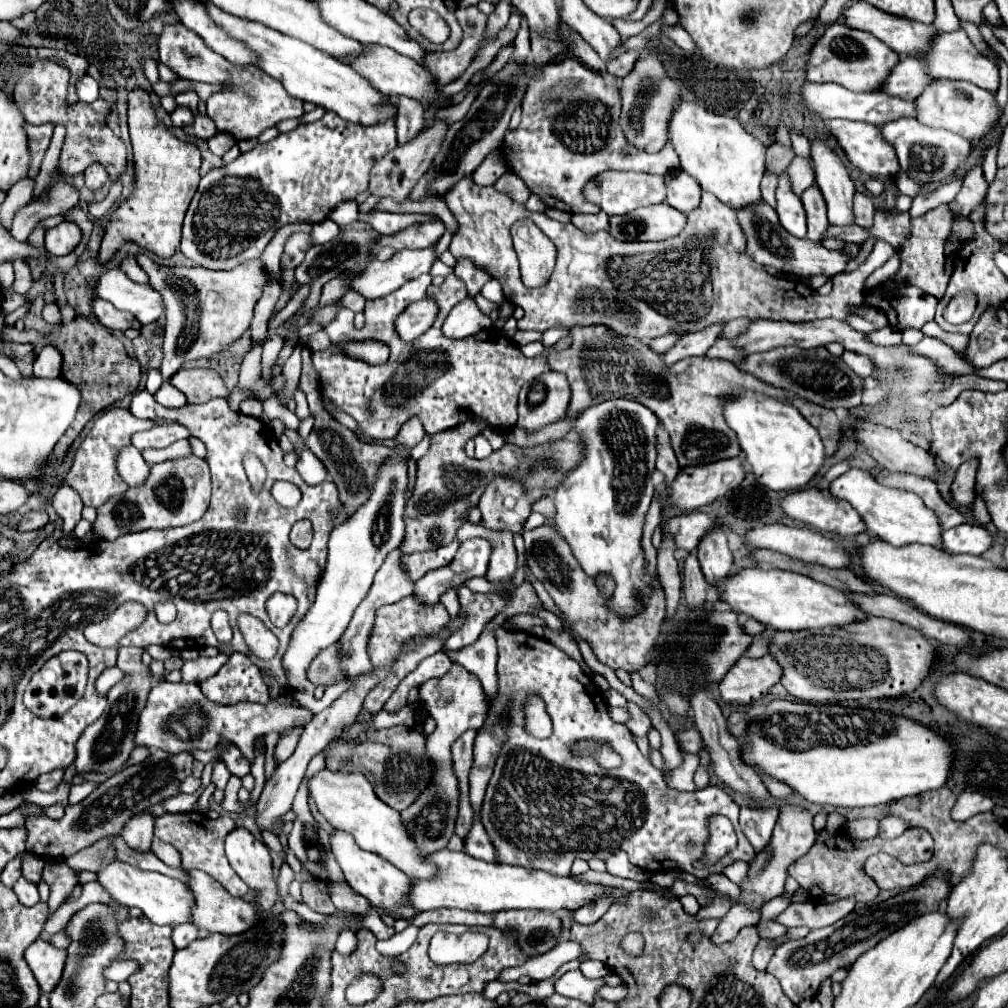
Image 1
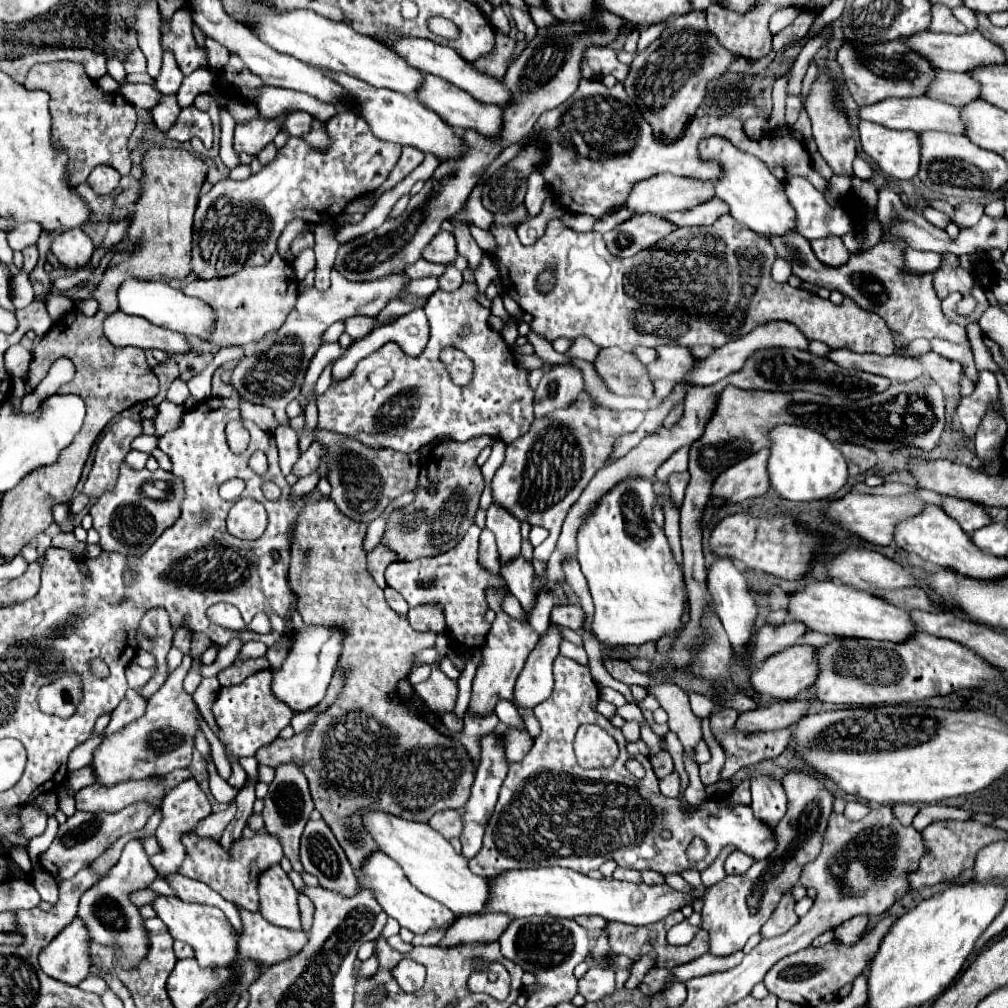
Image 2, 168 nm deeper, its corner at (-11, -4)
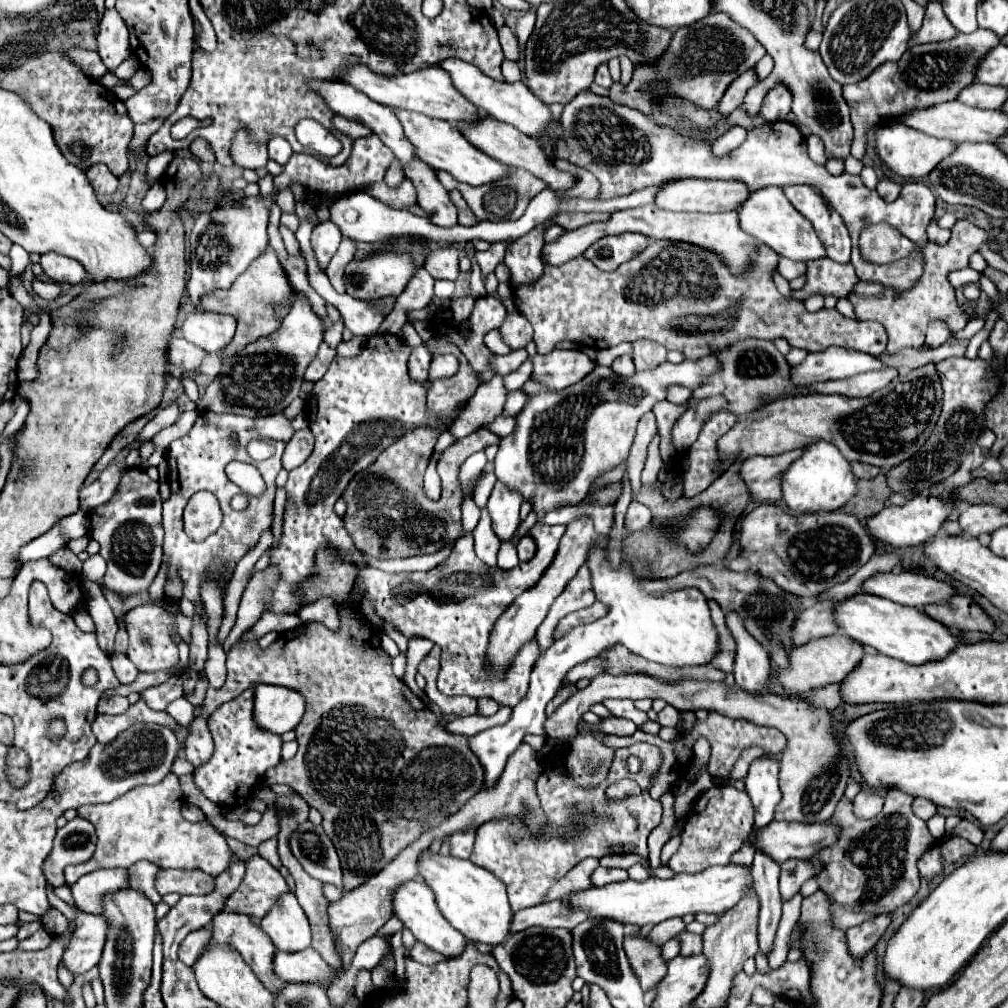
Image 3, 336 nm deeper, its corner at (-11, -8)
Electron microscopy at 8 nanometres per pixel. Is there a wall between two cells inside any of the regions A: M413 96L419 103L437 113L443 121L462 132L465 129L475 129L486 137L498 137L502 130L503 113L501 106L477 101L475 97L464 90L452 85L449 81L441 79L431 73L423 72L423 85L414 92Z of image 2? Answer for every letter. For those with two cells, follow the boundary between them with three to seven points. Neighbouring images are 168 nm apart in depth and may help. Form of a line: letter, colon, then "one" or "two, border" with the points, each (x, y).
A: one

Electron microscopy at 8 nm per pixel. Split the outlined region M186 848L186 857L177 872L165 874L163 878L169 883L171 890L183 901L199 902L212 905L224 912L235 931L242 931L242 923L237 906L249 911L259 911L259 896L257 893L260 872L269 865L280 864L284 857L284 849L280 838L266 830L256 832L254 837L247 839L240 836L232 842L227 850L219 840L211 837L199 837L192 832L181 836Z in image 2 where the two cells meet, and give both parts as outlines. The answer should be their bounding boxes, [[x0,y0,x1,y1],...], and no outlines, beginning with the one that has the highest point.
[[177,829,284,912],[163,872,242,931]]

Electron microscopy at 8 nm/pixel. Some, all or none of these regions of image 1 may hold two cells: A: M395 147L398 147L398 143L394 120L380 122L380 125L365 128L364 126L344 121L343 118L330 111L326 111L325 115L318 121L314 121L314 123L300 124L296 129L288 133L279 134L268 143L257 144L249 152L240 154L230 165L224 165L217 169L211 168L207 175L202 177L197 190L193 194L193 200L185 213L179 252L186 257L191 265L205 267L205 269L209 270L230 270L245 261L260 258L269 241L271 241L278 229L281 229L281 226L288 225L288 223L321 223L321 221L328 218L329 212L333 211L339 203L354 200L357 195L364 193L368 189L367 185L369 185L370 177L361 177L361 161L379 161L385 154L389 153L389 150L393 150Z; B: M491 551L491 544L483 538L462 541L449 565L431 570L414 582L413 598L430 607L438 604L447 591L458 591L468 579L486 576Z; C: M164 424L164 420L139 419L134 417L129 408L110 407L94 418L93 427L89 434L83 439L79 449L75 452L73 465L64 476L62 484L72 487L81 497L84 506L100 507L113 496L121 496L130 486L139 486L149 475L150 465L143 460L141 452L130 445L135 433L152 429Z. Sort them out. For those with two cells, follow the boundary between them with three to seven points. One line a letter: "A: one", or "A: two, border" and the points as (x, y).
A: one
B: one
C: two, border (129, 444), (115, 456), (116, 472), (129, 486)

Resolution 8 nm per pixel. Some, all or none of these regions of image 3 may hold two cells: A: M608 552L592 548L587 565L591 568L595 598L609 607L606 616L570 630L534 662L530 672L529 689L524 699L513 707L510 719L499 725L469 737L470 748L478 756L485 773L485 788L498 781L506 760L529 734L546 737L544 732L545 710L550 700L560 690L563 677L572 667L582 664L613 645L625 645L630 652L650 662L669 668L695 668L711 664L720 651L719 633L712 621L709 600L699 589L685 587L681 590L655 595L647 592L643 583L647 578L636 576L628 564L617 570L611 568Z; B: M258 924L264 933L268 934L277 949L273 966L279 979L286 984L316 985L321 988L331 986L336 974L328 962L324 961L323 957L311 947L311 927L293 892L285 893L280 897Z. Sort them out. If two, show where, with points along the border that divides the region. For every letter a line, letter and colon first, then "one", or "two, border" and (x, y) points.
A: one
B: two, border (310, 945), (308, 948), (296, 952), (277, 950)

